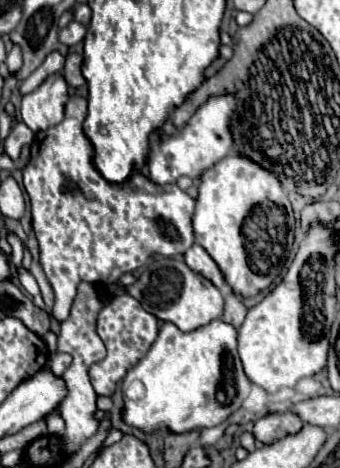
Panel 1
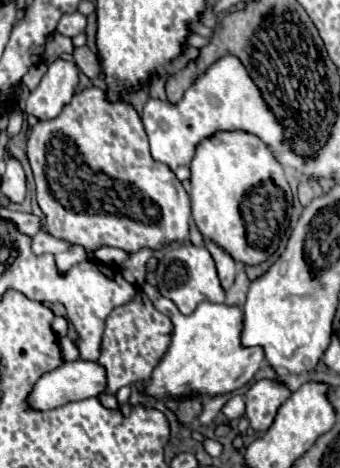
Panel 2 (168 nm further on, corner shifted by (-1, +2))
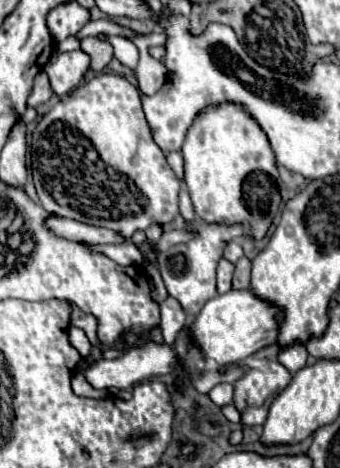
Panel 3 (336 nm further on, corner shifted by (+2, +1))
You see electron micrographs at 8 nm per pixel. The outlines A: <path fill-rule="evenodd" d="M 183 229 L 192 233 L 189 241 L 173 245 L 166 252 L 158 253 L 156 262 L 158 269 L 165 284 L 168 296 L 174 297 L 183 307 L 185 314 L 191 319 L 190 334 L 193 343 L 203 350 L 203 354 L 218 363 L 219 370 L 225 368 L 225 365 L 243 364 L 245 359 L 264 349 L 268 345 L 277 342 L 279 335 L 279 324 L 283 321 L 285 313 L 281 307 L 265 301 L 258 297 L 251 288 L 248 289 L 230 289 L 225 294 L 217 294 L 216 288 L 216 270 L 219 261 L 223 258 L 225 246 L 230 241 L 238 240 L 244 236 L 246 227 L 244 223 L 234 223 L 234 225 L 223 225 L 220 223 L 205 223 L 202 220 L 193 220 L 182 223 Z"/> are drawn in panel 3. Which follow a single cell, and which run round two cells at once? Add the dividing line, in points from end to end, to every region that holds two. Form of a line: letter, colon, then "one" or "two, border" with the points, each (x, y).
A: two, border (218, 294), (210, 298), (192, 318)

